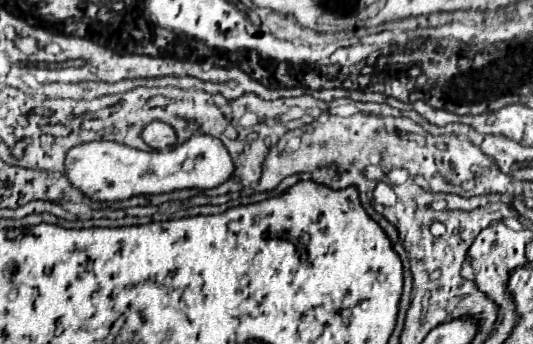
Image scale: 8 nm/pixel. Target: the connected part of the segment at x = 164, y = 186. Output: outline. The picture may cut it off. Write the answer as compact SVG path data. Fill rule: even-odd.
M192 136L182 146L166 148L162 152L142 152L112 140L94 140L76 144L66 152L66 176L74 188L94 202L118 202L140 194L162 194L182 188L214 188L230 178L234 164L220 144L212 136Z

